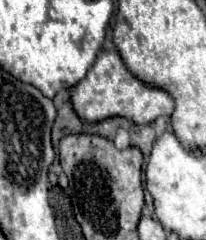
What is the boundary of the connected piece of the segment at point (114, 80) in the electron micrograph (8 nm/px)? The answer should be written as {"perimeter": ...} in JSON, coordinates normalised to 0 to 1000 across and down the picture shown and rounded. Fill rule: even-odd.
{"perimeter":[[[505,208],[466,233],[456,275],[427,292],[417,325],[369,350],[350,375],[350,433],[388,492],[427,492],[427,508],[476,508],[485,492],[602,483],[650,517],[738,517],[777,483],[835,483],[845,408],[757,358],[718,358],[680,342],[592,258],[563,208]]]}

